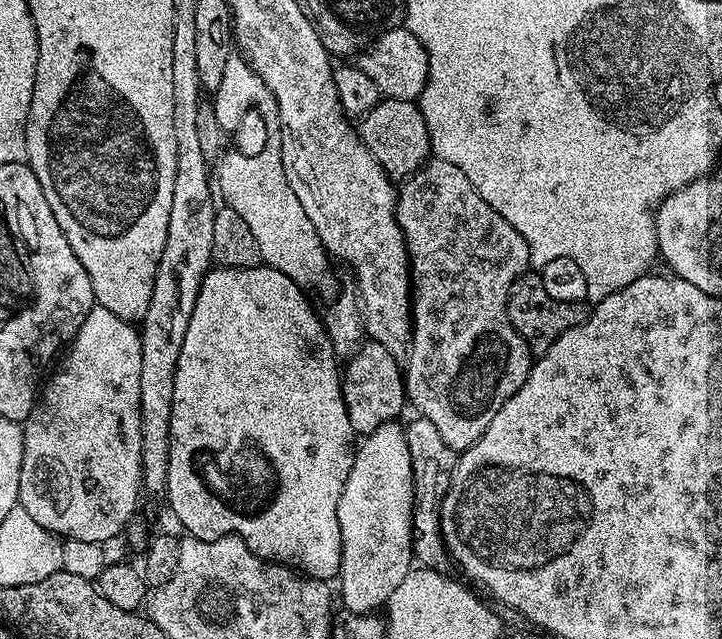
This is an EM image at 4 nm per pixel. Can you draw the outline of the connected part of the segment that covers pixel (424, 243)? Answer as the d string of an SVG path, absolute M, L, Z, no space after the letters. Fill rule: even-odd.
M435 158L399 185L396 221L408 248L408 266L412 273L412 342L406 353L404 391L409 405L417 409L438 429L438 434L458 454L486 434L494 414L526 382L534 363L533 353L514 330L508 317L510 286L529 271L530 250L526 238L502 218L474 190L470 178L454 166Z

